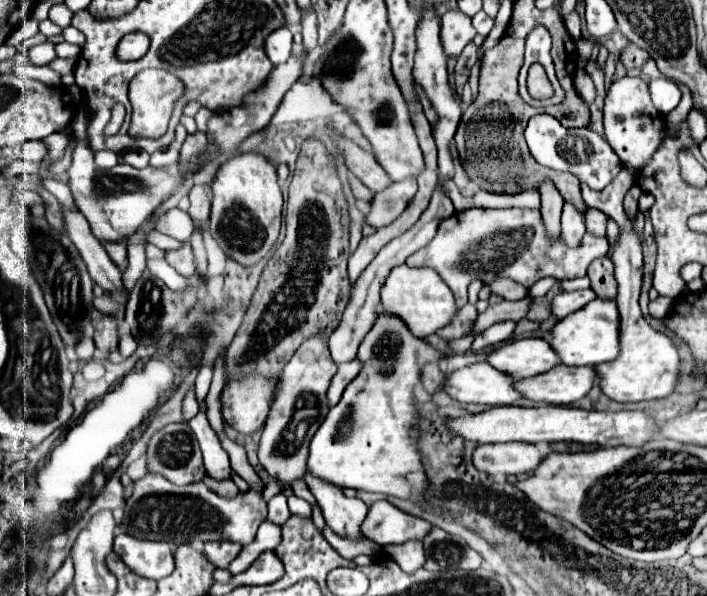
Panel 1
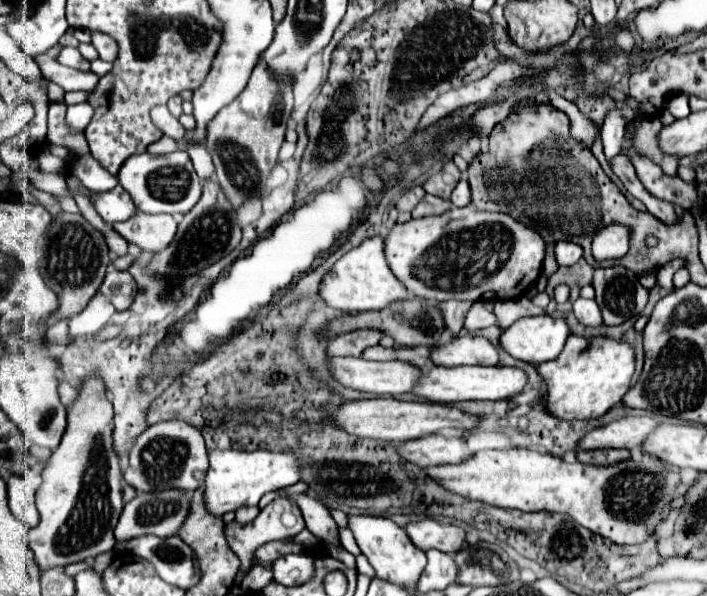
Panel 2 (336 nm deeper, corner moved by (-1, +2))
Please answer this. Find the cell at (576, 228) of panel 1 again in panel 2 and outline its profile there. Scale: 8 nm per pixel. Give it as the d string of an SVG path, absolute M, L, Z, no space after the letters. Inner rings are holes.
M558 241L554 253L560 265L574 265L582 257L582 247L572 241Z

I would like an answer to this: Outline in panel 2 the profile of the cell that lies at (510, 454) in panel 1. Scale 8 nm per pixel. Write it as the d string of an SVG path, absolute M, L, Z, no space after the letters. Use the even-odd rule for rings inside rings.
M436 433L434 437L418 437L418 441L404 441L396 445L402 459L414 461L418 467L434 467L444 463L460 463L472 455L466 443L458 435L442 435Z

